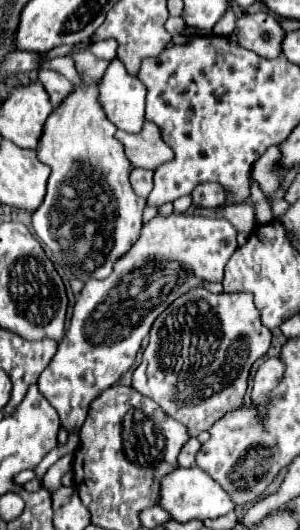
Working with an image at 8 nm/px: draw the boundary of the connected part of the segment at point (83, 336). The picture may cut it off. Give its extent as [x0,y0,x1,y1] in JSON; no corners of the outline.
[38,213,236,433]

